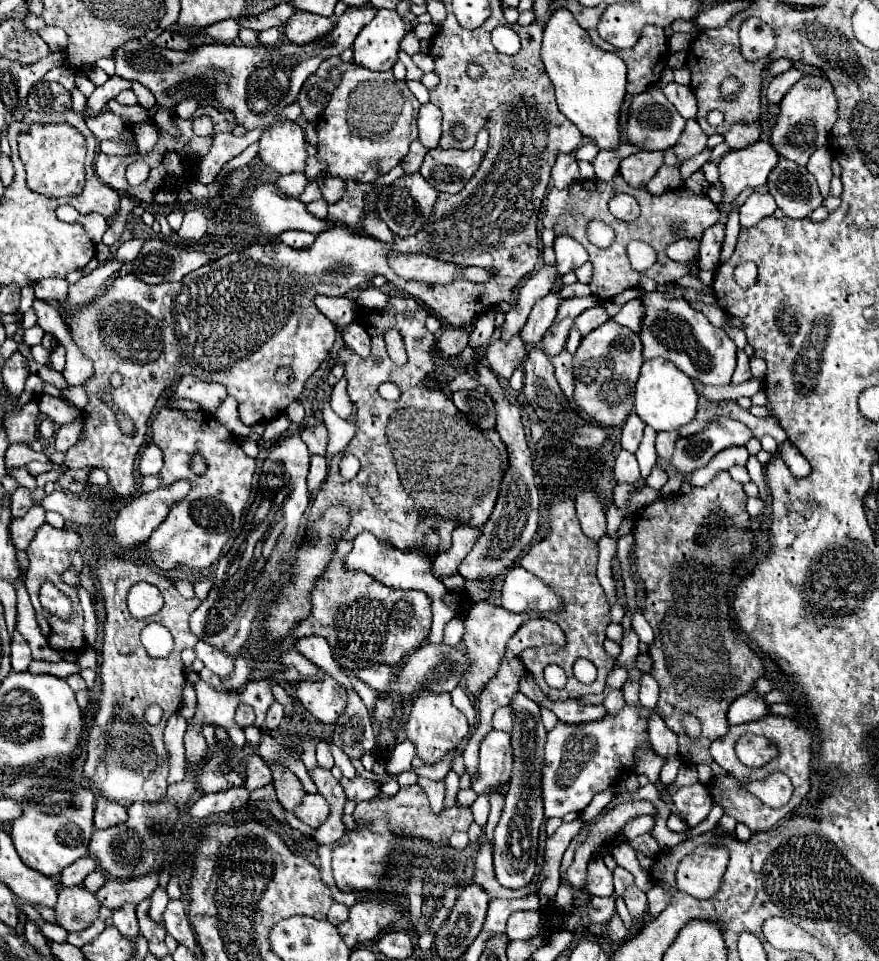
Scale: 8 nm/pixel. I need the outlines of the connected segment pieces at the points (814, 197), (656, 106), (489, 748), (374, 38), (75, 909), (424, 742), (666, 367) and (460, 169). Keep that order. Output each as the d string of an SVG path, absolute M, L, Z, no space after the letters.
M782 159L776 169L772 169L766 185L786 217L804 219L822 205L814 175L794 161Z
M650 89L632 99L626 135L628 135L628 143L644 147L646 151L654 151L654 149L664 151L664 149L670 149L676 145L680 133L684 131L684 125L686 125L686 121L676 111L676 107L664 97L662 89Z
M490 731L480 741L480 767L478 785L488 791L510 781L512 753L510 735L504 731Z
M380 9L378 15L364 25L358 33L352 51L354 65L366 67L370 71L388 71L396 63L398 47L402 37L408 33L406 23L396 11Z
M82 885L72 889L62 889L58 893L58 903L54 907L56 925L64 927L66 931L84 931L88 929L98 917L100 903L96 895L86 891Z
M420 693L412 701L412 711L406 721L406 737L414 743L416 755L426 763L434 765L442 761L452 749L458 749L466 739L470 727L466 715L452 705L450 693Z
M668 359L644 361L640 379L636 383L634 411L638 413L638 417L646 425L654 427L656 431L678 429L678 427L682 427L694 419L696 405L698 405L698 395L694 391L690 377L684 375L672 361L668 361Z
M479 131L475 145L466 151L432 149L420 167L420 175L436 189L458 193L470 181L488 149L488 131Z

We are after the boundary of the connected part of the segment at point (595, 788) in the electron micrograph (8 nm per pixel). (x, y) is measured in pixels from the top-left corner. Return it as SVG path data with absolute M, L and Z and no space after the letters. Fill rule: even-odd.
M624 705L616 715L606 715L606 717L602 717L602 719L598 719L598 721L580 723L580 725L556 723L556 727L548 733L548 743L546 743L546 767L544 767L544 777L542 777L544 807L546 807L544 813L546 813L546 819L550 819L550 817L564 817L566 813L580 813L580 811L584 811L596 793L602 793L604 789L608 789L608 785L612 785L612 781L616 783L616 779L622 779L626 773L632 773L632 771L634 771L634 753L636 753L644 743L646 743L646 747L650 747L650 743L648 743L648 721L650 721L650 715L652 715L652 711L646 709L646 707L642 707L642 705L638 705L638 707L634 707L634 705Z

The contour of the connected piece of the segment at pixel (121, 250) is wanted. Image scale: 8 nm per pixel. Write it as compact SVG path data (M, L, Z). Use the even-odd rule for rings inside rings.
M144 239L124 241L124 243L122 243L122 245L116 249L114 257L116 257L116 259L120 259L120 261L124 261L124 263L132 263L132 261L136 259L136 255L140 253L142 245L144 245Z

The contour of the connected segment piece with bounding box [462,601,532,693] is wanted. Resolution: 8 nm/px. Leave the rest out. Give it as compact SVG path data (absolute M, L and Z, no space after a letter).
M478 601L468 609L468 617L464 621L466 627L464 627L464 635L462 635L462 641L466 645L466 655L472 661L470 669L464 673L468 691L480 693L480 689L484 689L484 685L494 677L494 673L504 657L508 637L512 637L512 633L516 633L516 627L520 627L530 617L532 615L526 613L510 613L501 606L492 605L486 601Z

